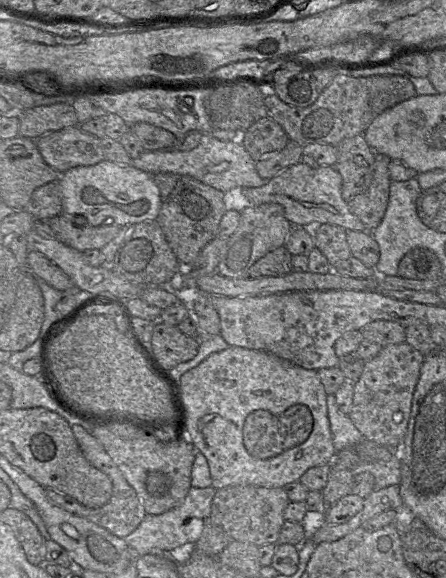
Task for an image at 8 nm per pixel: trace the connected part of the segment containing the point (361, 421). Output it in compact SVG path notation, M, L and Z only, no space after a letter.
M407 342L387 345L373 359L365 361L363 372L354 384L348 417L366 440L400 450L423 361L424 356Z

